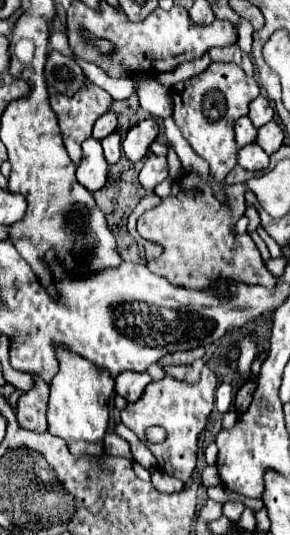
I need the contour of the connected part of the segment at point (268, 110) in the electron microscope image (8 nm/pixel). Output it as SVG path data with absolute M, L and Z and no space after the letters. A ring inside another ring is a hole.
M258 96L256 100L250 102L250 112L248 112L248 118L254 122L256 128L264 126L266 122L270 122L274 116L274 110L270 106L270 102L264 98L264 96Z

